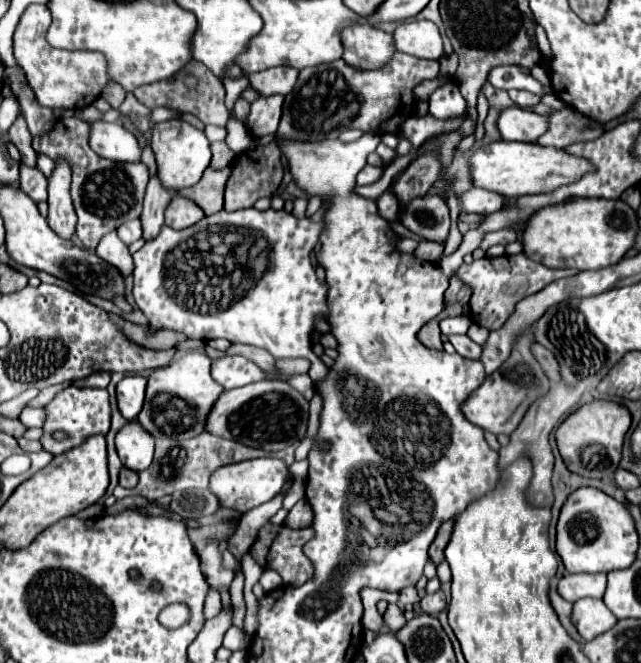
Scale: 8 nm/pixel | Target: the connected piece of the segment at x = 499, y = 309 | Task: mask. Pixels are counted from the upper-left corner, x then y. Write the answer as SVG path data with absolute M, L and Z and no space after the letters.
M517 253L517 255L501 255L495 259L483 257L479 261L473 261L471 265L463 263L455 275L473 287L469 307L474 321L489 331L494 331L503 327L507 317L513 313L517 301L541 291L549 281L557 281L561 277L569 277L575 273L577 271L573 269L549 269L541 263L531 261L525 253Z

